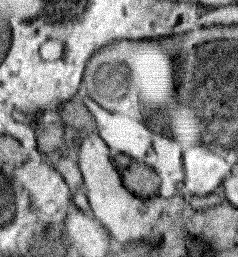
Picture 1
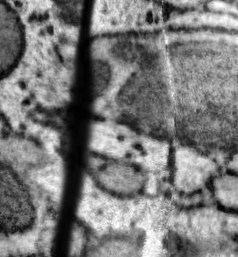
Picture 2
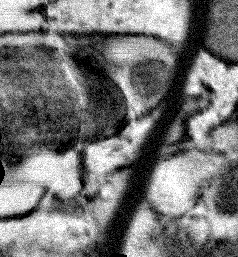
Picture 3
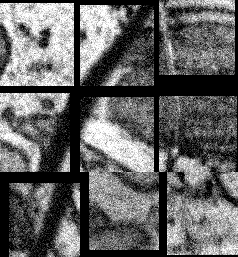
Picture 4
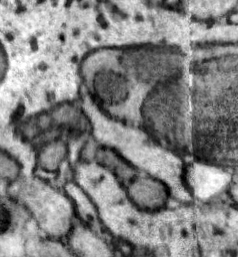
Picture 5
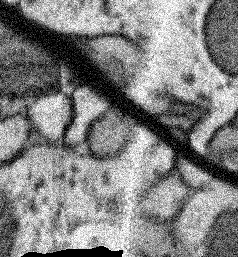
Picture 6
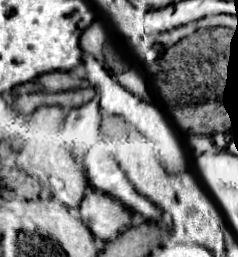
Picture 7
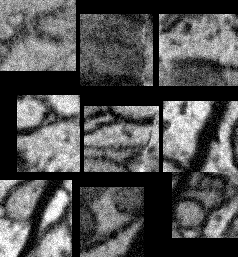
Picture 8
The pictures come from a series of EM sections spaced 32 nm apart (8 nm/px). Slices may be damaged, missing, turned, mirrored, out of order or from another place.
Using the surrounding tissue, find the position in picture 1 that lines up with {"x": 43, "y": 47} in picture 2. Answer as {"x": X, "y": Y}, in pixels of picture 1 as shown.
{"x": 29, "y": 48}

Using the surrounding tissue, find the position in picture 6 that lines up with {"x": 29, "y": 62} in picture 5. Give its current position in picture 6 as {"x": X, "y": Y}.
{"x": 179, "y": 44}

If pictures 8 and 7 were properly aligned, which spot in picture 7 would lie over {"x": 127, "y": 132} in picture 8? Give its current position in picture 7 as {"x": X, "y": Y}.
{"x": 169, "y": 15}

